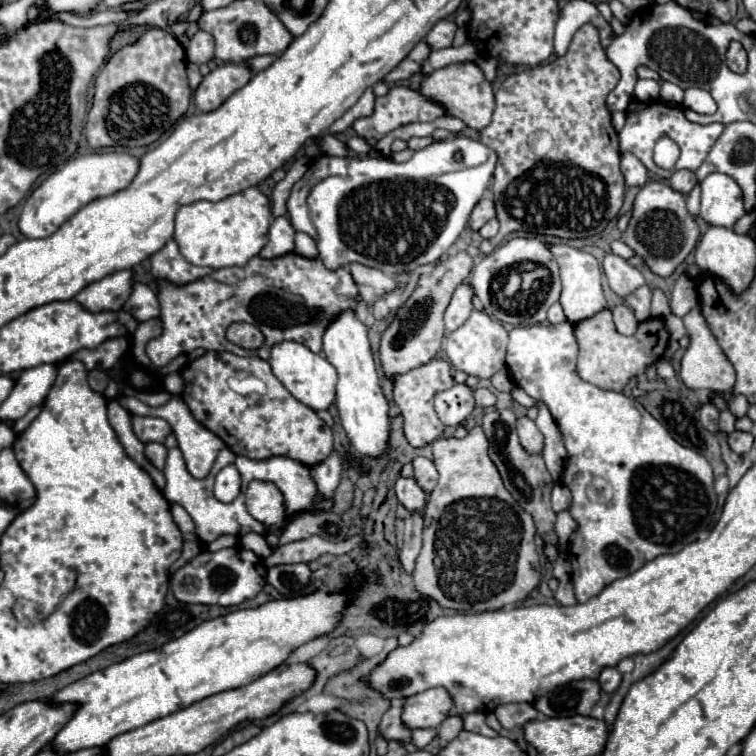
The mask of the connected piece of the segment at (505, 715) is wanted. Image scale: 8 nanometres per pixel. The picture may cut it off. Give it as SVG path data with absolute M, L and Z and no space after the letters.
M508 703L508 705L498 705L496 707L496 717L504 729L514 729L522 727L524 723L536 719L540 713L532 703Z

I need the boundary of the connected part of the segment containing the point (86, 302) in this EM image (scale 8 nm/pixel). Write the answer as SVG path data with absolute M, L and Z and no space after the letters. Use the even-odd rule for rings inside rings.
M116 271L84 287L74 297L74 301L92 313L120 311L130 295L130 287L132 287L132 271Z

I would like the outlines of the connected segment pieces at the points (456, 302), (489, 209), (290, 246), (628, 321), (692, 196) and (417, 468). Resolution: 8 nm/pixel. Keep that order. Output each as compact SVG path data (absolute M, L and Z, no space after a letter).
M464 283L454 291L452 301L444 313L444 323L446 323L448 331L456 331L470 317L470 311L474 309L472 295L474 295L472 287L464 285Z
M488 197L488 199L480 199L470 215L470 227L474 231L478 231L486 221L494 219L496 217L496 209L494 209L494 199Z
M286 215L274 219L272 225L270 225L270 233L268 233L268 243L260 251L260 257L262 259L272 259L272 257L292 253L294 251L294 235L296 235L296 231L292 229Z
M616 305L612 309L612 317L614 317L614 325L622 335L632 335L638 327L638 319L634 317L634 311L628 305Z
M696 185L696 187L686 195L686 199L688 199L688 211L690 211L692 215L698 215L698 213L700 213L700 185Z
M414 459L412 465L414 465L414 477L416 477L418 485L426 493L430 493L438 481L438 471L436 471L434 463L430 459Z

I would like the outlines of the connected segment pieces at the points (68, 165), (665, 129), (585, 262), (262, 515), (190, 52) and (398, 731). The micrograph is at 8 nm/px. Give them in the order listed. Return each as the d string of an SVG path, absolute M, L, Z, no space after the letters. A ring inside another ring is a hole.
M110 151L110 153L86 153L82 157L72 157L63 165L57 167L50 177L38 185L38 189L34 189L34 193L26 199L24 207L22 207L22 215L20 215L20 221L18 221L18 227L20 231L30 237L30 239L42 239L42 237L48 237L52 235L66 219L70 219L70 215L74 215L76 211L80 211L86 203L102 197L102 195L112 195L114 191L120 191L120 189L126 189L134 175L138 173L138 159L128 155L128 153L116 153L116 151Z
M654 101L650 105L646 105L644 109L640 111L632 111L628 113L628 119L626 119L626 125L624 129L620 131L620 151L626 153L634 153L648 171L656 173L658 177L662 179L670 179L676 171L680 169L690 169L690 171L696 171L702 161L706 159L710 147L714 145L714 141L718 139L718 123L710 123L710 125L698 125L698 123L690 123L686 117L684 117L684 111L678 111L680 107L668 107L666 103L662 101ZM660 137L670 137L672 141L678 143L682 155L680 155L680 161L674 165L674 169L670 171L664 171L660 169L654 161L652 161L652 149L654 149L654 143L660 139Z
M552 243L548 245L550 253L554 255L556 263L560 265L560 277L562 277L562 295L560 295L560 305L566 313L566 319L570 323L578 323L582 319L588 319L590 315L606 309L606 299L602 293L602 273L598 267L598 261L594 255L568 247L564 243Z
M250 483L246 491L246 507L254 519L266 523L270 533L282 533L288 517L282 507L282 493L272 483Z
M198 31L190 39L186 55L188 55L190 63L196 63L196 65L208 63L214 57L214 37L210 33L206 33L206 31Z
M390 707L382 721L380 721L380 733L384 735L386 741L390 739L398 739L398 741L412 741L412 731L410 727L406 727L406 723L402 721L402 707Z

